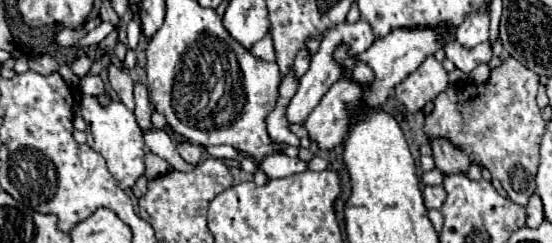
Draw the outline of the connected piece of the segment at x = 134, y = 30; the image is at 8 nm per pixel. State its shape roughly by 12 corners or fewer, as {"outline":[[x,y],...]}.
{"outline":[[137,16],[127,26],[129,48],[135,50],[141,38],[141,24]]}

